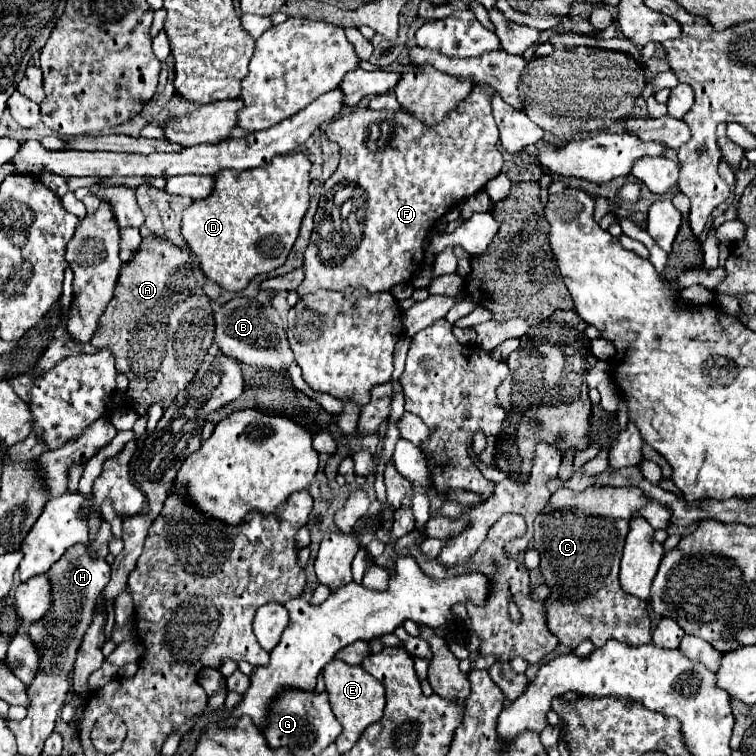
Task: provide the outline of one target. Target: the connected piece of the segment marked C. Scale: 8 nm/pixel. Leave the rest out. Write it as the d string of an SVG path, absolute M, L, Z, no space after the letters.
M591 485L585 491L571 491L567 487L559 487L543 513L539 515L539 523L535 523L535 549L541 555L541 571L543 579L551 589L551 595L545 599L545 619L549 631L559 639L567 649L577 649L585 639L591 639L595 647L601 647L607 639L617 639L631 647L641 647L651 643L651 619L647 613L647 603L623 593L619 585L619 561L623 551L623 541L629 531L629 519L641 513L647 521L651 521L653 529L661 529L669 525L669 511L659 503L649 503L645 495L637 487L597 487Z

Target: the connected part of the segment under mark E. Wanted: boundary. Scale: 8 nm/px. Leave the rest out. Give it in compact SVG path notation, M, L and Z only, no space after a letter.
M341 659L329 661L323 669L323 675L325 675L325 687L329 693L329 703L331 703L333 715L343 725L343 733L337 737L335 745L337 745L339 753L345 753L355 745L355 741L359 739L359 735L365 731L365 727L369 723L375 723L383 717L385 687L381 685L381 681L377 681L373 675L369 675L361 665L349 665Z

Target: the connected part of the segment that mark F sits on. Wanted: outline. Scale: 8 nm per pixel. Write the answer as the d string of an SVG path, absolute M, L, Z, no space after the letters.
M475 85L469 97L461 101L461 107L437 125L437 129L425 129L425 125L413 121L403 109L355 109L329 123L327 137L341 145L341 163L321 187L315 229L305 249L305 281L297 289L299 297L317 293L319 289L343 291L347 287L365 287L371 293L381 293L391 291L395 285L409 283L415 277L423 265L425 243L433 225L445 217L447 209L461 203L463 197L481 191L485 183L503 169L503 153L497 145L499 131L491 115L493 93L489 85Z

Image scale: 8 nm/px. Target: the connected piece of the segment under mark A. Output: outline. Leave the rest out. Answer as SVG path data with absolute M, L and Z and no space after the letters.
M143 239L141 249L133 255L133 259L131 259L131 261L121 269L121 273L119 273L119 279L117 279L117 285L115 285L115 295L113 295L113 299L109 301L109 305L107 305L105 313L101 315L101 321L99 321L99 325L97 325L95 333L93 333L93 347L101 349L101 347L109 345L109 347L113 349L113 355L117 357L117 371L119 371L119 373L125 373L125 375L129 377L129 389L127 389L127 391L129 391L129 395L131 395L131 399L133 399L133 403L129 403L129 405L131 405L139 415L143 415L143 413L147 411L147 407L149 407L151 403L155 403L155 401L163 401L163 407L169 407L171 401L173 401L173 397L177 395L177 391L179 391L179 389L185 389L185 385L189 385L189 381L193 379L193 375L195 375L199 363L203 361L203 357L205 357L205 353L207 353L207 347L211 345L211 339L213 339L213 309L211 309L209 297L207 297L205 291L203 291L203 283L205 283L205 275L203 275L199 263L193 261L191 253L185 251L185 249L173 247L167 239Z

